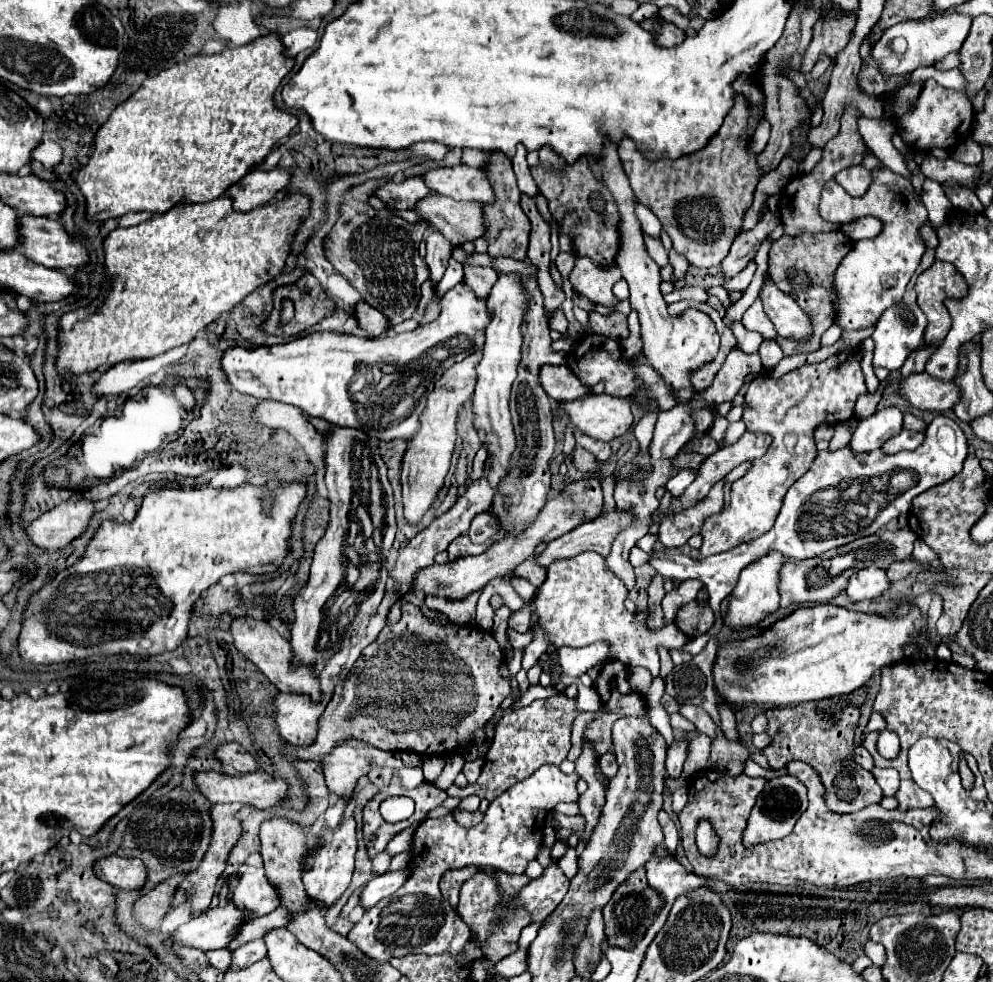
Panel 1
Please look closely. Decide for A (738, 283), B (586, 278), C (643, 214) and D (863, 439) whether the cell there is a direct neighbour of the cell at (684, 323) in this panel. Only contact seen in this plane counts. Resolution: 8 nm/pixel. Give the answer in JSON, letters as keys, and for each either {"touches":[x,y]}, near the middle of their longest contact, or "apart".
{"A":"apart","B":{"touches":[620,270]},"C":{"touches":[637,218]},"D":"apart"}

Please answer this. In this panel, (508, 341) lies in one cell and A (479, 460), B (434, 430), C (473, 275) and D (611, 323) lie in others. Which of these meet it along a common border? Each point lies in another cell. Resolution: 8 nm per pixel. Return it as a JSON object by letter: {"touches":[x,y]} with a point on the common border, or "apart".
{"A":{"touches":[486,452]},"B":{"touches":[477,375]},"C":{"touches":[493,284]},"D":"apart"}

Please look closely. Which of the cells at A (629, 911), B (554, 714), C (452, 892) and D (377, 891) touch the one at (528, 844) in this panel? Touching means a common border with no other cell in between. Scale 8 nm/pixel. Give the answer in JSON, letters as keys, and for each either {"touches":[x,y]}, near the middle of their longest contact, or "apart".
{"A":"apart","B":{"touches":[524,779]},"C":{"touches":[442,877]},"D":{"touches":[393,892]}}

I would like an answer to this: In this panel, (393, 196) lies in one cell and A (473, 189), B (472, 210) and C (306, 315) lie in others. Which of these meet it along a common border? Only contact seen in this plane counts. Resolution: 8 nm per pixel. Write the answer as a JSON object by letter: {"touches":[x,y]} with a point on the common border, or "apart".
{"A":{"touches":[427,185]},"B":{"touches":[423,200]},"C":"apart"}

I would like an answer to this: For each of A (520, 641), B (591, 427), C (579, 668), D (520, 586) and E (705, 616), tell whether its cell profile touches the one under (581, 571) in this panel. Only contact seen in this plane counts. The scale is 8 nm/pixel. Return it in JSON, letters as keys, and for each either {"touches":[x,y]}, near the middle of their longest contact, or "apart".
{"A":{"touches":[532,638]},"B":"apart","C":{"touches":[590,644]},"D":{"touches":[533,595]},"E":{"touches":[680,630]}}

